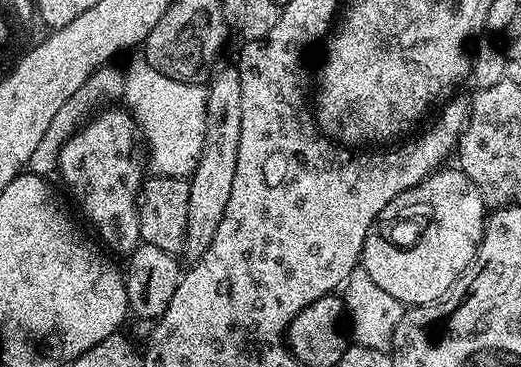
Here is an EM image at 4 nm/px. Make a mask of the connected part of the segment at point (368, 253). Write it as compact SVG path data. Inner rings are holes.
M442 167L435 173L424 177L415 187L411 187L407 191L403 191L395 199L391 199L391 203L387 203L387 207L383 207L383 211L379 211L379 215L373 220L373 225L369 228L367 239L363 243L363 251L361 252L360 268L364 269L367 275L371 275L371 280L376 283L380 289L387 291L387 295L391 295L391 299L399 299L402 307L412 307L414 305L430 305L432 301L438 301L449 292L450 287L469 270L469 265L477 258L477 248L481 245L481 241L485 237L485 218L487 216L487 206L485 198L481 196L480 191L475 187L475 183L471 183L471 179L467 179L467 175L459 167Z

